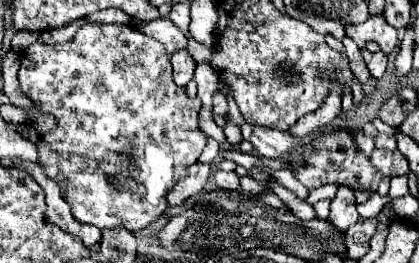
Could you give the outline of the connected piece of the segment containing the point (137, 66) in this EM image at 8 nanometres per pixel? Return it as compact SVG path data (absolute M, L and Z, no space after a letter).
M90 22L84 24L76 36L66 42L66 44L42 44L42 42L34 42L32 46L28 46L22 52L22 64L18 70L18 82L20 82L20 90L22 94L26 94L28 98L32 98L34 102L40 104L40 110L44 110L46 114L54 114L58 120L56 130L42 134L42 142L38 144L38 156L42 166L46 168L50 178L56 178L58 172L62 172L66 176L66 190L64 190L64 198L66 202L72 206L72 214L76 216L78 222L84 224L94 224L100 230L108 230L108 228L126 228L130 232L138 232L142 228L146 228L150 222L154 222L158 216L164 214L164 210L168 208L168 192L170 188L184 178L184 174L188 172L188 166L198 162L198 156L202 152L202 148L206 146L208 136L204 132L200 132L198 128L198 112L200 112L200 98L190 98L186 94L184 88L176 86L172 80L172 66L170 66L170 56L164 52L164 46L142 34L140 30L128 26L128 24L98 24L98 22Z

